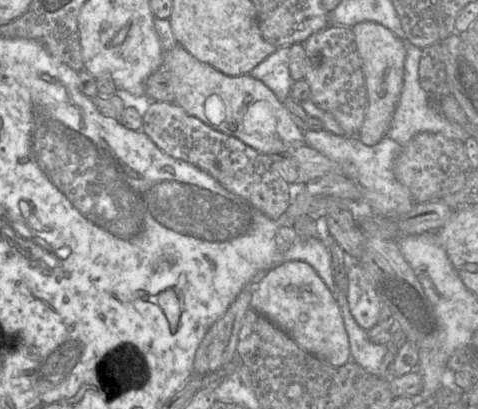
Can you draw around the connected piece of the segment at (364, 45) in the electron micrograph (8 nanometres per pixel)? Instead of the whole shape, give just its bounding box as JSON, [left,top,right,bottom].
[352,22,406,146]

